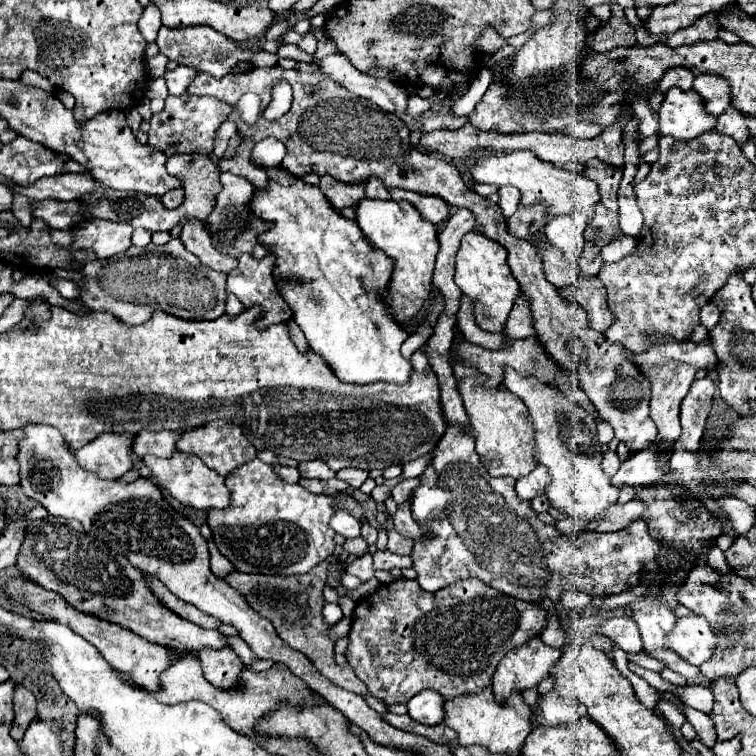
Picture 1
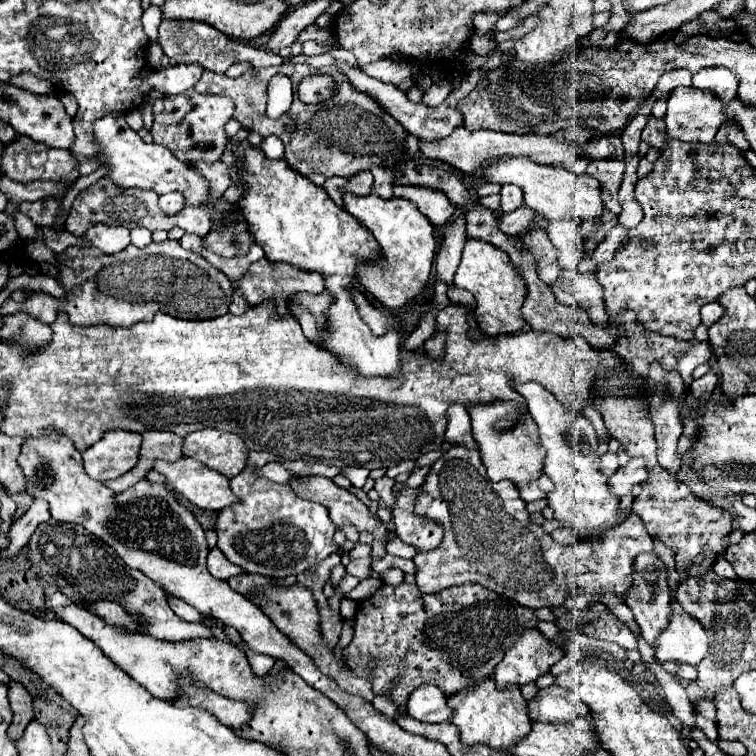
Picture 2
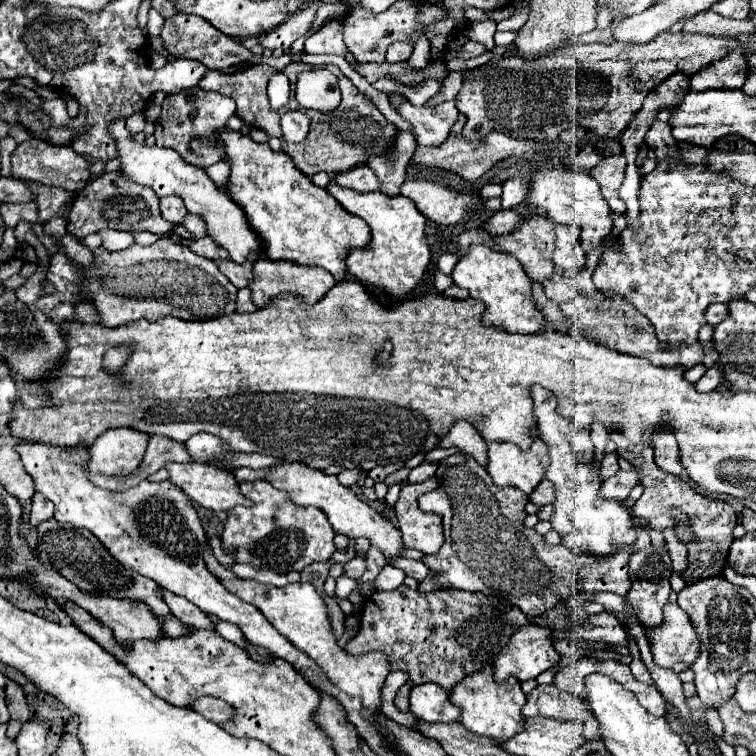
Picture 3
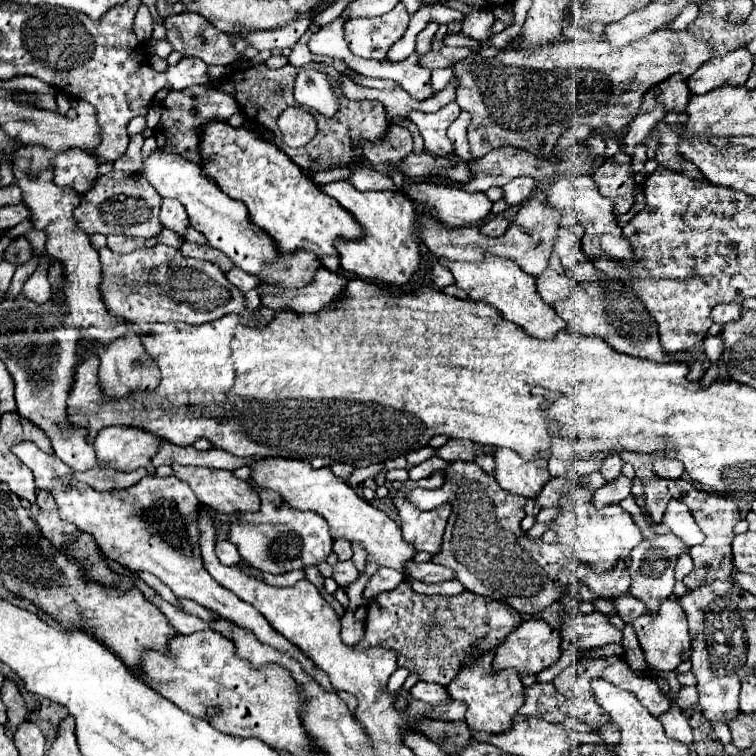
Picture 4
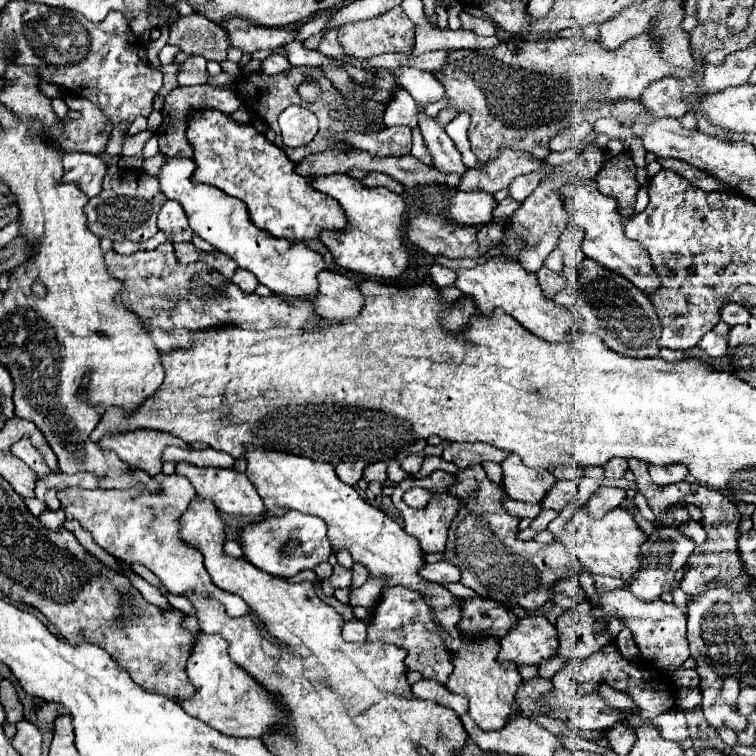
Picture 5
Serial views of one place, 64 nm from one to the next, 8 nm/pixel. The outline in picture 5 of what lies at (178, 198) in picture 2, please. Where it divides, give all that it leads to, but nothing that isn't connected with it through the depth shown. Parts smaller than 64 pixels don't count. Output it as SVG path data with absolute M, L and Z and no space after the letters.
M168 200L162 206L158 214L158 228L170 236L170 242L190 242L192 238L192 228L188 226L184 208L174 200Z

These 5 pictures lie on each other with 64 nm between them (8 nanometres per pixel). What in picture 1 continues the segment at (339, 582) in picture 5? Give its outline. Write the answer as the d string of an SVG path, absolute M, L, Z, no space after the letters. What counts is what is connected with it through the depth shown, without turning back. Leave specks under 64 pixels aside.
M364 554L362 558L358 558L358 560L354 560L352 564L348 564L346 572L348 572L348 574L354 574L354 576L358 576L362 582L366 582L366 580L374 578L374 568L372 568L372 554Z

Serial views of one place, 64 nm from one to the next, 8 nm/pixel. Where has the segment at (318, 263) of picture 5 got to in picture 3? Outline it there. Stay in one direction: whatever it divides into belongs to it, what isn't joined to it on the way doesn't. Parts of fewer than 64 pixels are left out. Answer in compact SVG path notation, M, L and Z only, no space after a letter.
M116 118L106 126L106 132L112 136L112 140L116 142L116 150L118 150L118 174L130 182L142 184L152 188L160 198L174 194L180 196L188 208L188 212L200 214L206 220L206 228L208 228L208 236L212 236L222 248L228 250L230 258L236 260L238 264L244 264L246 256L252 250L260 250L260 242L256 240L256 234L248 228L248 222L244 220L244 212L240 212L240 206L226 194L220 192L214 182L206 176L206 172L198 166L186 164L178 152L172 152L170 148L162 148L162 146L146 146L134 140L134 136L130 134L130 130L124 124L124 118Z

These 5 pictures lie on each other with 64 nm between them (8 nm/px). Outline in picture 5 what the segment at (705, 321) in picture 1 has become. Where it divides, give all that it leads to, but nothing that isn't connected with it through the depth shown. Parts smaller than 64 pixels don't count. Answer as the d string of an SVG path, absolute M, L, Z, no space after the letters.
M726 304L722 306L720 310L720 320L726 322L728 326L736 326L736 324L742 324L750 318L750 312L742 306L742 304Z

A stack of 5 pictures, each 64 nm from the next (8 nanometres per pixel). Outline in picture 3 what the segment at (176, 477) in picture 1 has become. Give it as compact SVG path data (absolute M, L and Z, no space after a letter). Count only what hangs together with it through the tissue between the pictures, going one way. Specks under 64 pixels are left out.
M168 462L166 470L170 474L172 484L180 486L192 502L208 510L228 512L236 504L248 504L248 500L240 496L240 490L236 488L236 478L226 470L198 462Z

